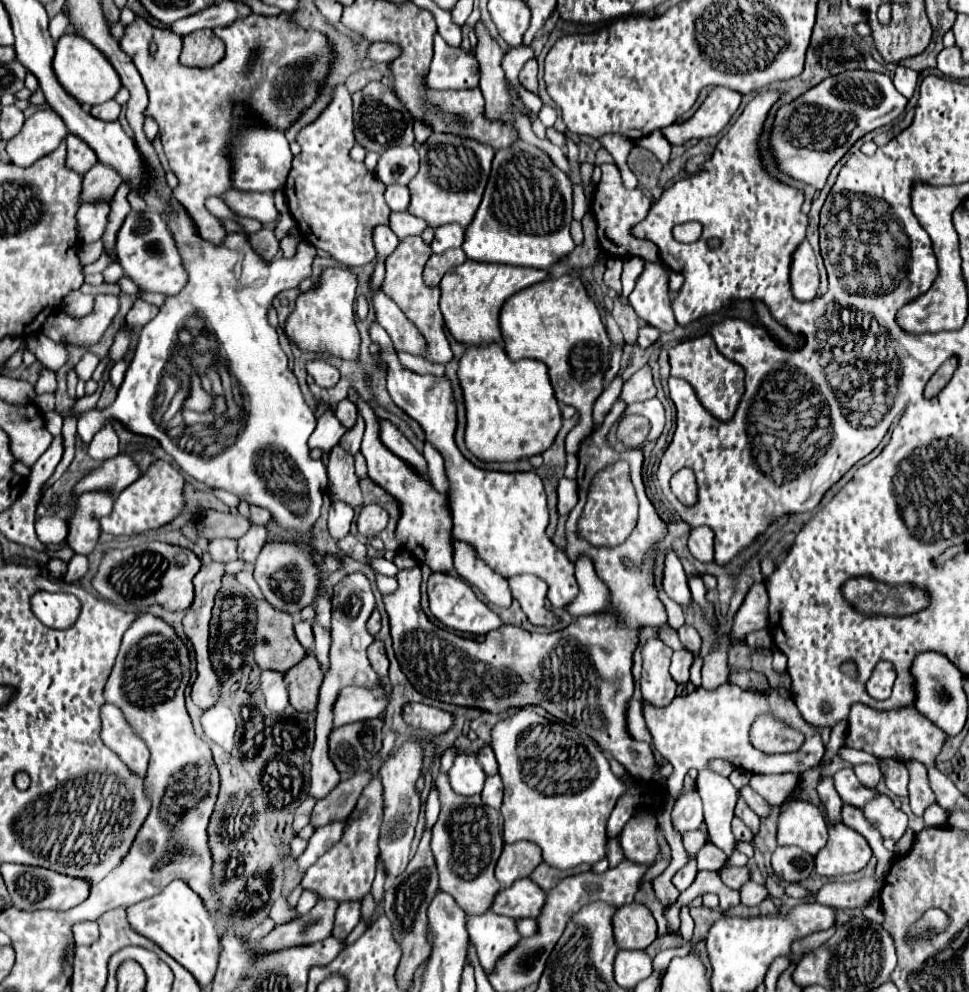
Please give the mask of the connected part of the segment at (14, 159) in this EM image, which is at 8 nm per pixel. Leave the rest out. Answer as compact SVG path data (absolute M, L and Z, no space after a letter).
M36 111L30 119L26 119L22 131L6 143L10 163L20 167L32 165L36 159L52 153L66 137L66 133L66 125L56 111Z

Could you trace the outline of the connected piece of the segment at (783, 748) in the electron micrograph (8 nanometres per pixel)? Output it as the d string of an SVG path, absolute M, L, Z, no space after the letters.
M770 717L756 719L756 723L752 725L752 731L750 731L752 745L764 753L794 751L802 745L802 737L804 737L802 733L798 733Z

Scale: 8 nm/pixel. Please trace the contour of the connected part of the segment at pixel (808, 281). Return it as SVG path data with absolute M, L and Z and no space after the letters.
M804 239L792 255L790 281L792 281L792 293L798 301L810 301L816 297L818 269L816 269L816 259L814 259L808 239Z

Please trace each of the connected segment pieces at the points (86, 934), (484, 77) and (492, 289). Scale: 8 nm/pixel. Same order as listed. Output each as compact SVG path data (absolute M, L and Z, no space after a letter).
M86 921L86 923L78 923L74 925L74 939L76 939L76 945L90 945L94 941L99 939L98 923L94 921Z
M482 21L476 23L476 33L478 33L478 47L476 47L476 57L478 57L478 63L480 63L480 89L482 89L482 95L486 99L486 117L488 119L502 119L502 121L514 121L514 127L518 131L518 137L530 145L538 145L542 151L546 151L552 159L552 163L558 167L558 169L564 169L564 173L568 173L568 163L566 163L566 155L562 153L560 147L554 147L550 141L542 141L534 135L532 127L530 127L530 121L520 115L516 111L516 107L512 107L512 101L510 101L510 95L508 95L508 89L506 89L506 83L504 83L504 69L500 65L504 53L502 49L496 45L496 41L488 35L486 27L482 25Z
M466 261L454 269L450 269L442 281L442 299L440 309L444 315L444 323L454 335L456 341L464 345L482 345L482 343L500 343L500 327L498 327L498 313L500 307L508 297L514 293L536 285L548 277L548 271L532 269L532 267L514 267L514 265L492 265L492 263L478 263Z

